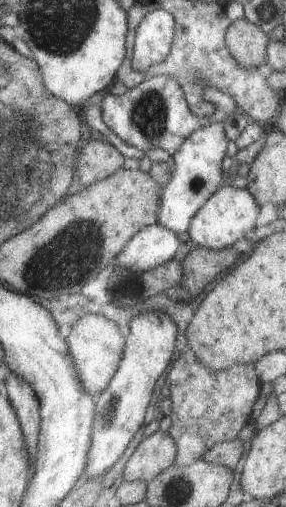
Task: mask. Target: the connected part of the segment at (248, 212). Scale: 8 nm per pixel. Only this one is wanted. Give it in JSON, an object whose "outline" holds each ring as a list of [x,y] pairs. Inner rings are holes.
{"outline":[[[221,186],[197,211],[190,221],[187,233],[191,241],[202,248],[222,250],[232,247],[256,228],[255,221],[260,209],[256,197],[253,197],[247,188]]]}

